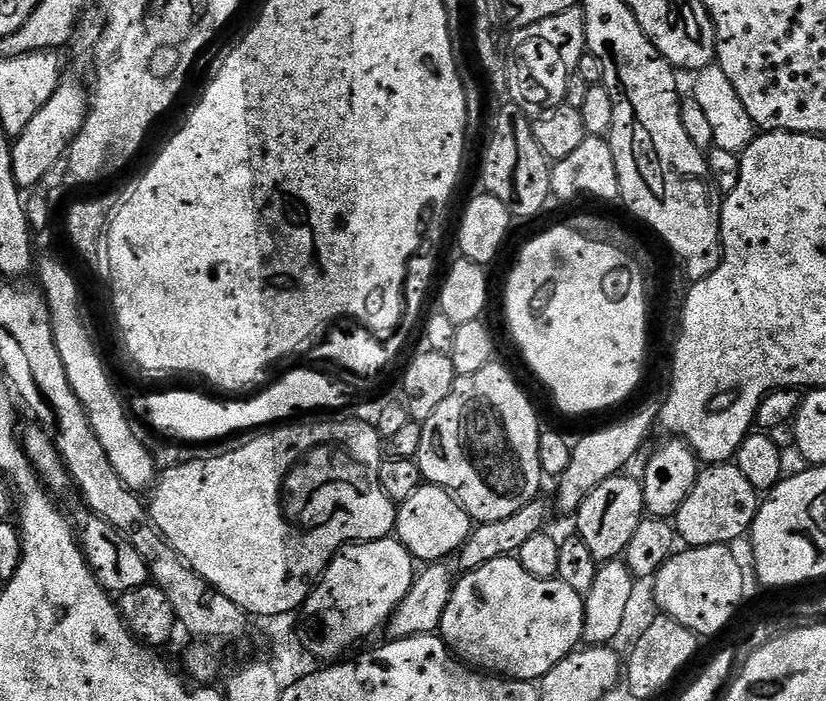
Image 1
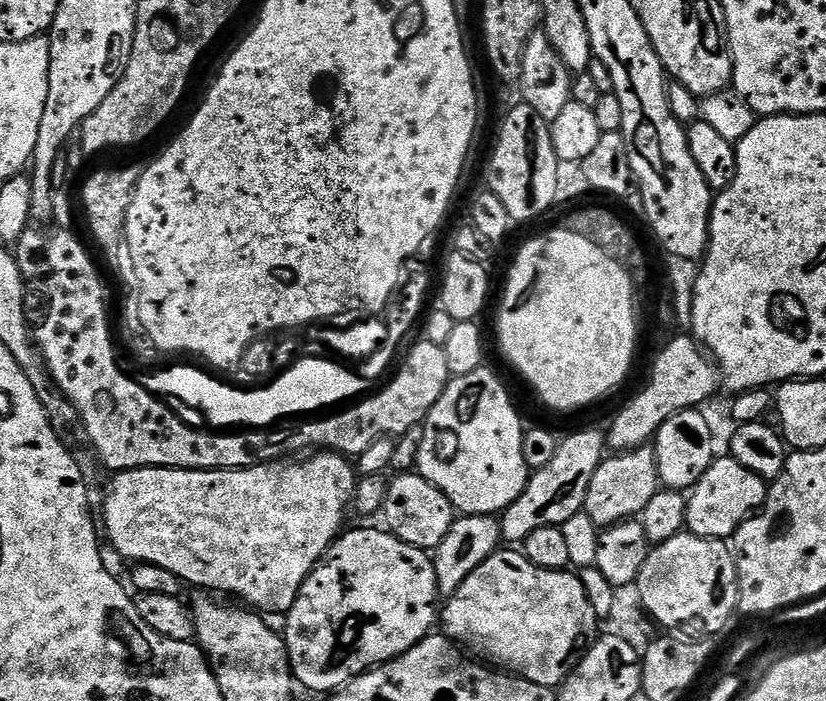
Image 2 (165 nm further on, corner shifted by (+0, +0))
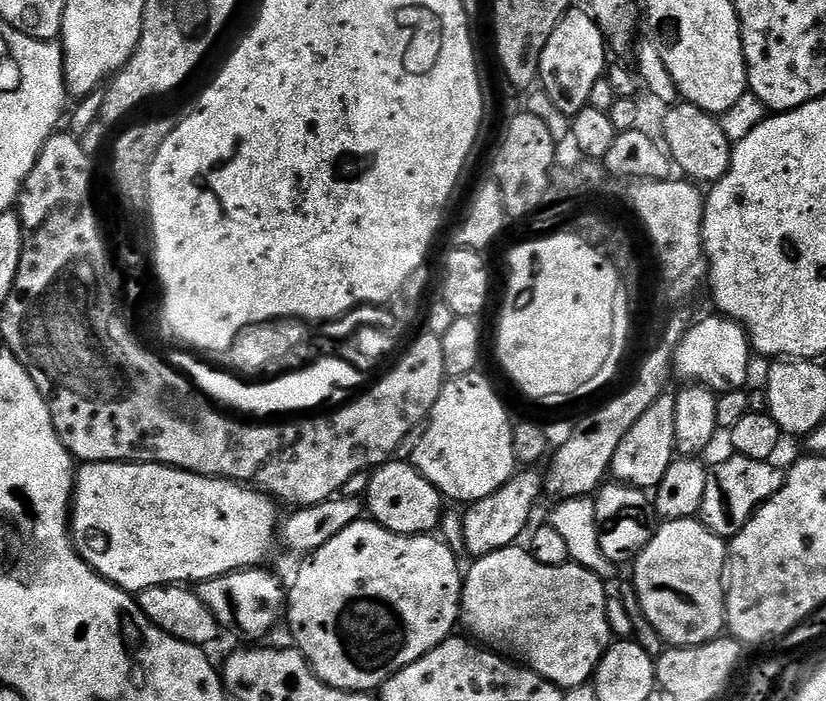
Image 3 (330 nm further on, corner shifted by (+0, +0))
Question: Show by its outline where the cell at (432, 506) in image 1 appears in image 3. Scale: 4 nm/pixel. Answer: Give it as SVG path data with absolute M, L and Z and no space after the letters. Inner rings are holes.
M393 458L371 473L366 493L366 508L371 519L386 530L403 536L435 533L441 527L440 503L440 491L419 470L413 468L411 463Z

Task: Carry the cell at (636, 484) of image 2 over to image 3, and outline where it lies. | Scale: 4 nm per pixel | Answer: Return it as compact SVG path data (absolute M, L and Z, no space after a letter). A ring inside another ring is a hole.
M675 395L660 396L654 402L654 406L650 406L650 410L646 410L646 414L642 414L642 418L638 418L638 422L630 426L630 430L626 430L626 438L622 438L622 442L618 442L618 450L614 450L610 469L613 481L641 490L655 490L660 485L666 470L670 470L677 455L674 438L675 405Z

